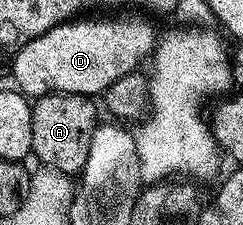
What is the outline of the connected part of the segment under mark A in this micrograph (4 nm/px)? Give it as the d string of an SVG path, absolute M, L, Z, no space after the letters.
M52 92L49 96L39 96L32 104L32 146L31 153L38 155L39 165L47 169L63 174L81 173L82 167L86 164L86 159L90 153L90 143L94 129L100 123L98 117L99 105L94 105L95 101L88 96L77 96L71 92Z

